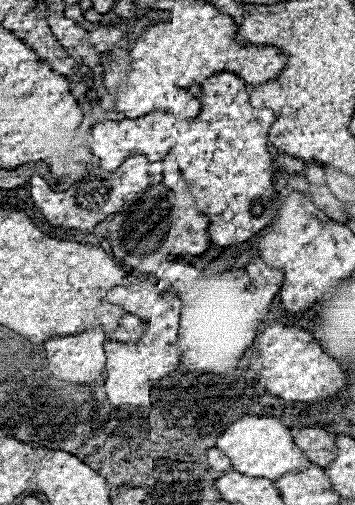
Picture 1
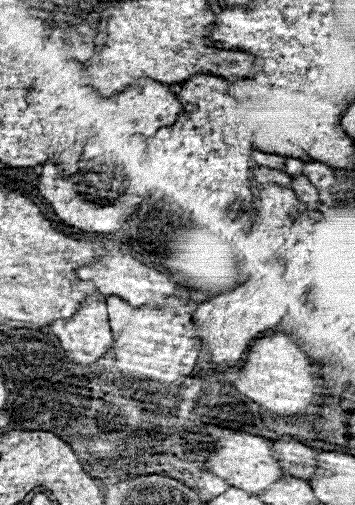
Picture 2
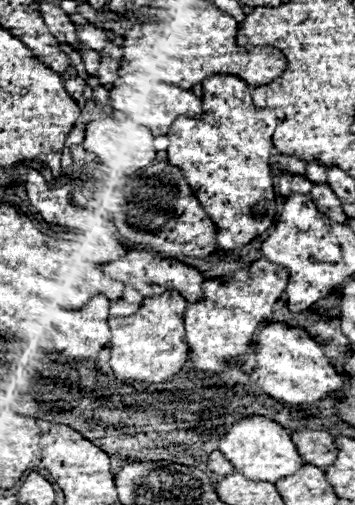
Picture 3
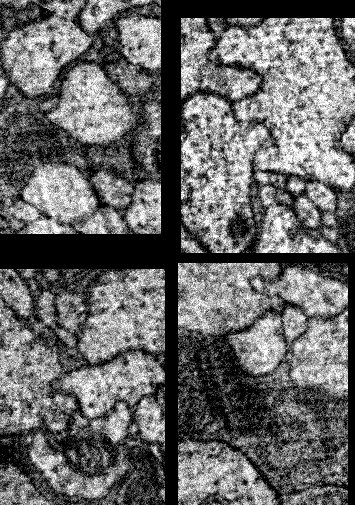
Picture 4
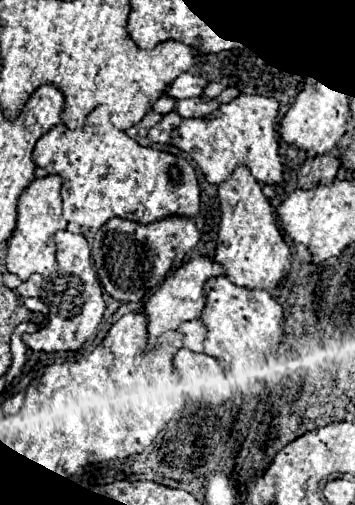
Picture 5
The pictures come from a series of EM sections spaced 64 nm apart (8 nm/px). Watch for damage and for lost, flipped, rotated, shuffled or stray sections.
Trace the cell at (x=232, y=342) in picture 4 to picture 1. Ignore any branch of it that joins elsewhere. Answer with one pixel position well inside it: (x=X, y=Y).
(x=75, y=360)

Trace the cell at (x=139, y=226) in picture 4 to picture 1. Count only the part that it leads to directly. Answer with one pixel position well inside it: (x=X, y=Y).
(x=351, y=474)

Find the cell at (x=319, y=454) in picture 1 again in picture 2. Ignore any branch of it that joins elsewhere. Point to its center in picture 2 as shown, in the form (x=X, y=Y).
(x=296, y=460)

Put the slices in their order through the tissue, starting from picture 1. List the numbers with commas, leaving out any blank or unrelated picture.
1, 3, 5, 4, 2

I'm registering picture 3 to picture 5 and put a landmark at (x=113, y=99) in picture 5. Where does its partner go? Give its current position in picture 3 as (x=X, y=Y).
(x=293, y=120)

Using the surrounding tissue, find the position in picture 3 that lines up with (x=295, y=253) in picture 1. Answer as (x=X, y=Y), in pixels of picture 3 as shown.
(x=299, y=256)

